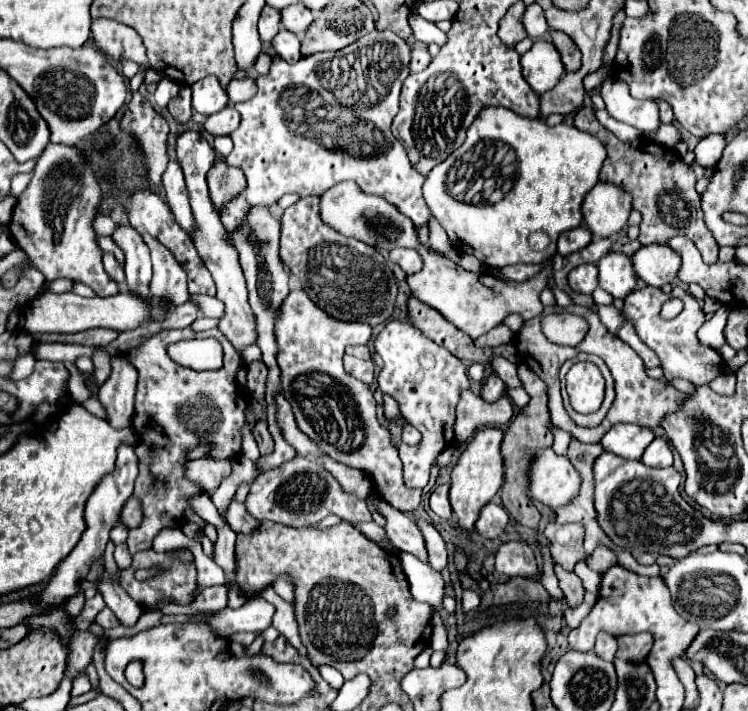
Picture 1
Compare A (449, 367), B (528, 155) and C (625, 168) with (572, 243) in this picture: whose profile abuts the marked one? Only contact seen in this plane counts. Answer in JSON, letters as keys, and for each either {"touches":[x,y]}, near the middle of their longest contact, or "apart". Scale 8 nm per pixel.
{"A":"apart","B":{"touches":[565,231]},"C":"apart"}

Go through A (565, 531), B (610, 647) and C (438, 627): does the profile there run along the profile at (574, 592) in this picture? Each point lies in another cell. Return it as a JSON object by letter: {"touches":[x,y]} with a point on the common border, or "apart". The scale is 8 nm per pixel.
{"A":{"touches":[563,567]},"B":"apart","C":"apart"}

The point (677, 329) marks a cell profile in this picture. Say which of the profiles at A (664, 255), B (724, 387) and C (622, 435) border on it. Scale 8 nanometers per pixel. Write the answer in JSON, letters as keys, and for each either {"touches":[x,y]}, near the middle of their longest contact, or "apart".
{"A":{"touches":[651,285]},"B":{"touches":[715,377]},"C":"apart"}

